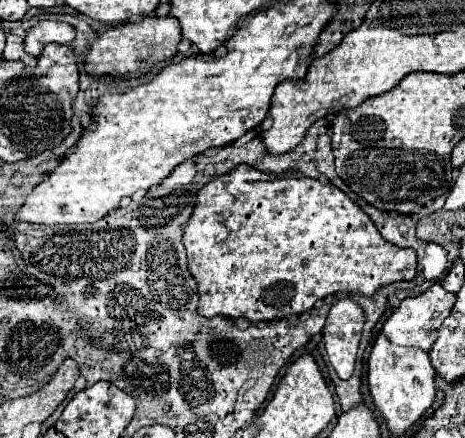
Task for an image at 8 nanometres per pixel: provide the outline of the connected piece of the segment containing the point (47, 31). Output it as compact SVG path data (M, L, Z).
M39 21L37 25L33 25L29 31L27 31L27 37L25 37L25 43L23 43L23 49L37 57L43 47L47 43L61 43L61 45L67 45L75 39L75 29L67 23L59 23L59 21Z

